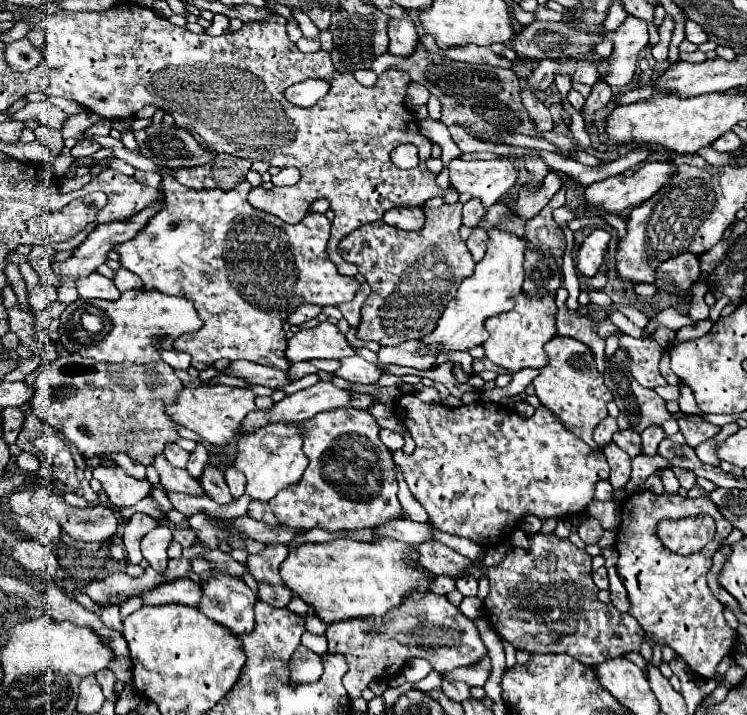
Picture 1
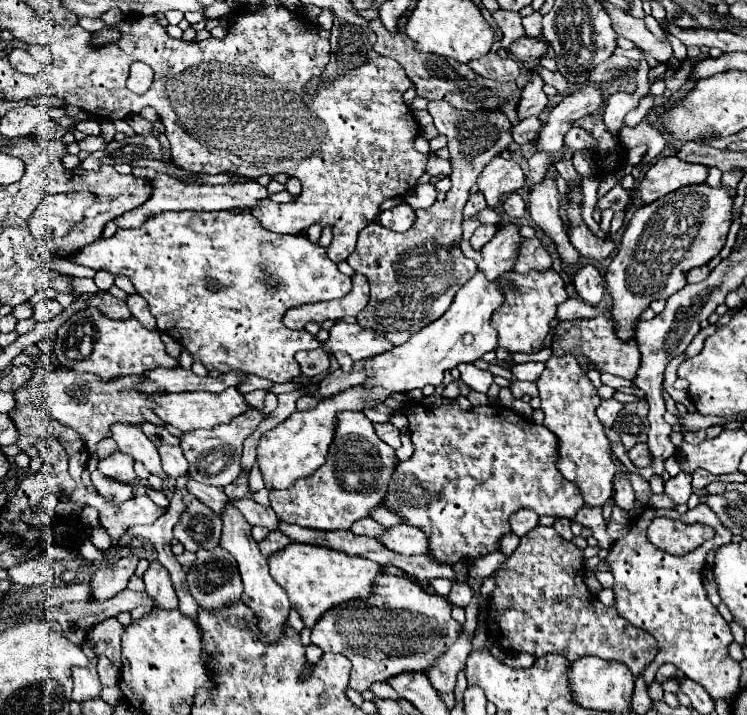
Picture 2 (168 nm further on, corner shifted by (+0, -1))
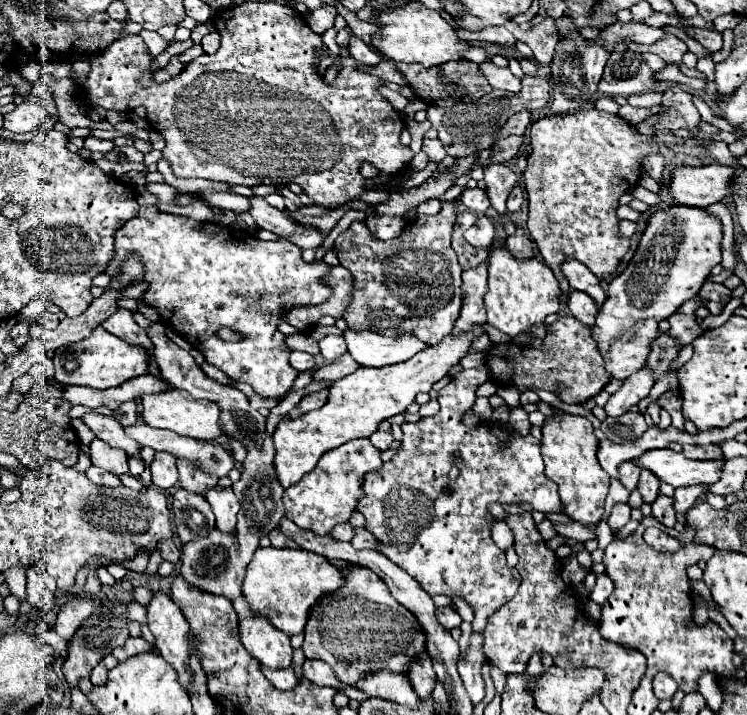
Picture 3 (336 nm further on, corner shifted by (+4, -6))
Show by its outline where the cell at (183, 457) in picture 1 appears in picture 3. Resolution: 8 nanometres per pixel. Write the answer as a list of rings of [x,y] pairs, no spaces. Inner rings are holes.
[[[156,453],[152,465],[152,483],[160,489],[172,489],[178,483],[178,471],[176,471],[176,457],[168,453]]]

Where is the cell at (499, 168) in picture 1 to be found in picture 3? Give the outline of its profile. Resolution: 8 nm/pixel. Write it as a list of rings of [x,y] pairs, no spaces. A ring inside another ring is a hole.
[[[488,165],[488,169],[484,171],[484,181],[488,185],[486,193],[492,207],[498,213],[506,213],[506,199],[518,181],[518,175],[506,165]]]

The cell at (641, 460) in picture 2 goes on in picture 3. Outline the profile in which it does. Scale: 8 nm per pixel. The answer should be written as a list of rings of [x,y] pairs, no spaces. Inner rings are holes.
[[[626,461],[618,467],[618,481],[628,489],[636,489],[636,483],[638,483],[638,475],[640,475],[640,469],[634,465],[634,461]]]

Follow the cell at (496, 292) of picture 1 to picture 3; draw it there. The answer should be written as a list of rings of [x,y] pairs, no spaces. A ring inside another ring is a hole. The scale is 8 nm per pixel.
[[[476,327],[476,331],[470,331],[464,337],[446,335],[438,345],[426,347],[404,363],[388,367],[360,367],[344,379],[332,383],[332,387],[328,389],[328,401],[322,409],[304,413],[294,421],[278,423],[272,437],[276,443],[276,473],[282,487],[288,489],[290,485],[298,483],[316,467],[318,459],[326,451],[336,449],[352,439],[370,437],[382,421],[390,419],[392,415],[404,413],[414,403],[414,397],[420,391],[428,393],[432,383],[440,381],[450,367],[460,363],[460,359],[468,353],[472,339],[482,333],[484,327]]]

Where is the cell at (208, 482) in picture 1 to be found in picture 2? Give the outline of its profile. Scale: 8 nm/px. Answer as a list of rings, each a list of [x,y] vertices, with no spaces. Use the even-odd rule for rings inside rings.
[[[232,498],[230,502],[244,514],[244,518],[246,518],[252,526],[264,526],[264,528],[268,528],[268,530],[276,530],[276,528],[278,528],[278,522],[280,522],[280,520],[276,520],[272,508],[264,508],[264,506],[256,504],[256,502],[250,500],[250,498]]]

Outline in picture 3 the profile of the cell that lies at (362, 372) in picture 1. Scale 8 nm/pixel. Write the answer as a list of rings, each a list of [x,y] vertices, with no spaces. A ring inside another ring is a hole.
[[[326,335],[318,345],[320,345],[320,353],[322,353],[322,357],[326,359],[326,363],[336,361],[336,359],[346,351],[346,341],[344,341],[342,335],[340,335],[340,337],[336,337],[336,335]]]

